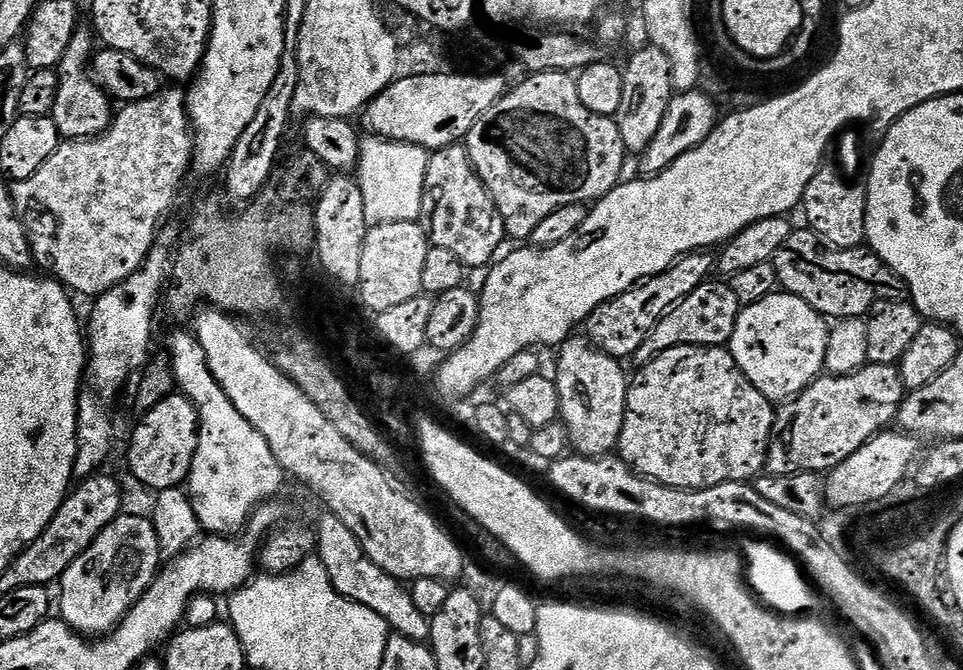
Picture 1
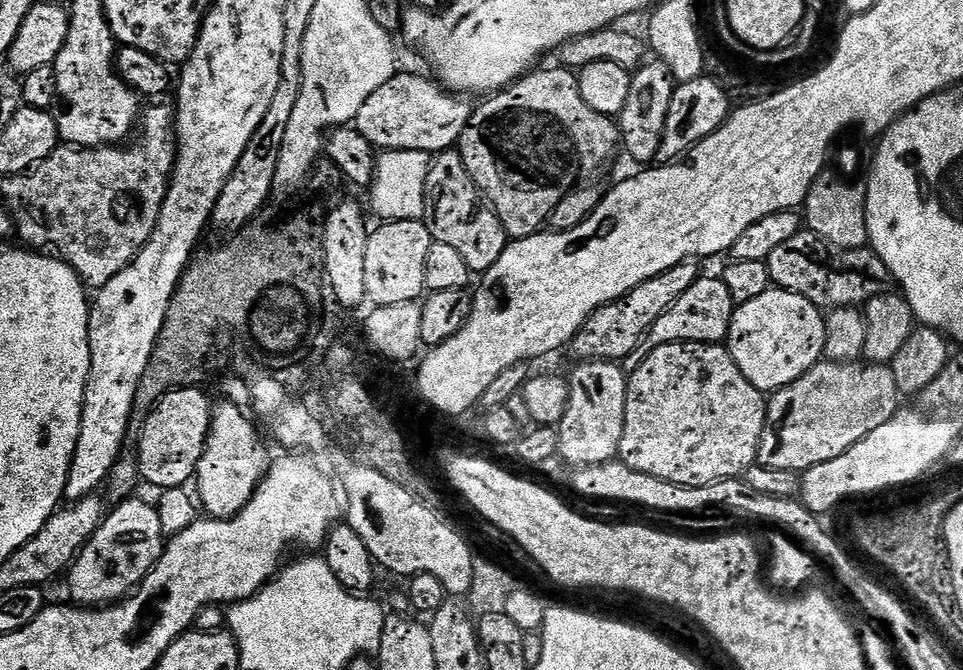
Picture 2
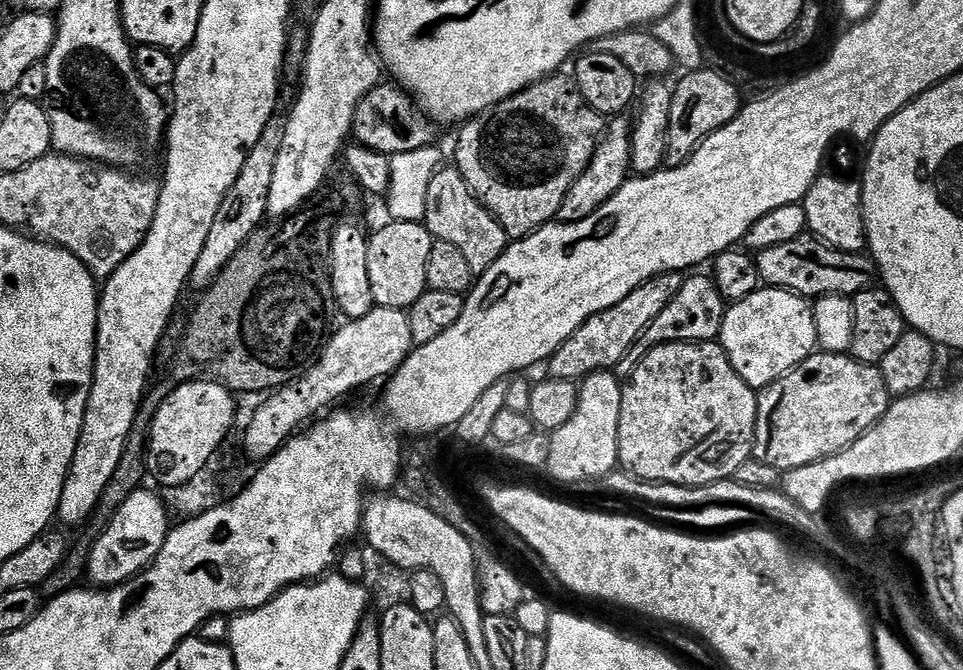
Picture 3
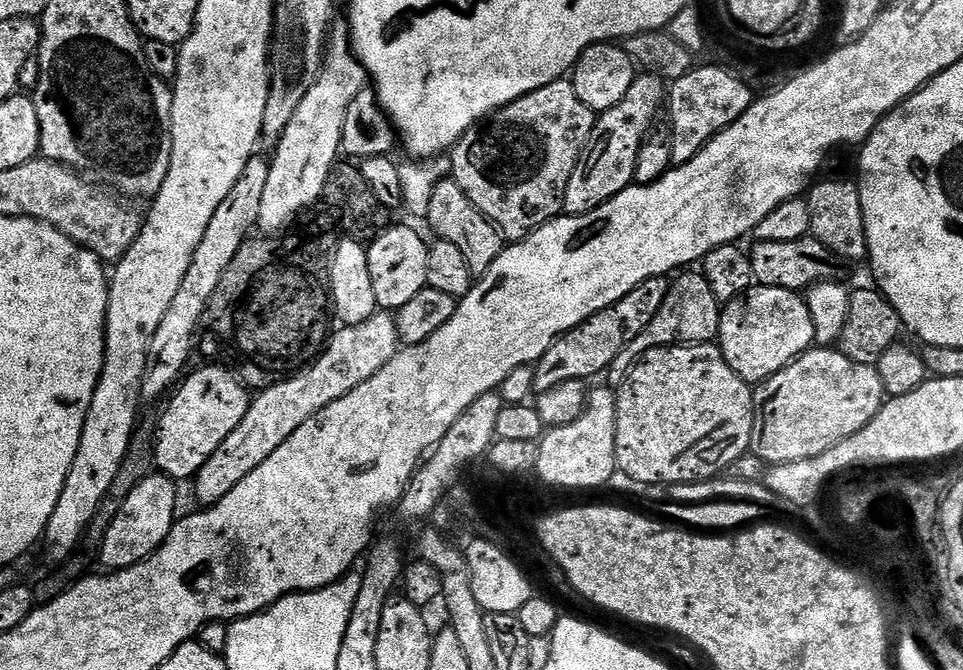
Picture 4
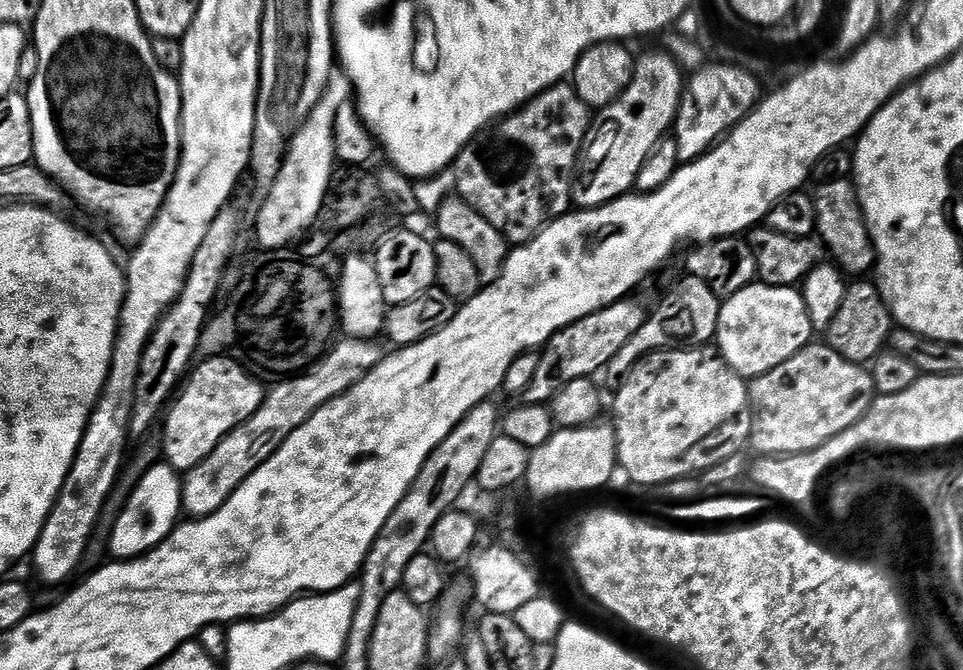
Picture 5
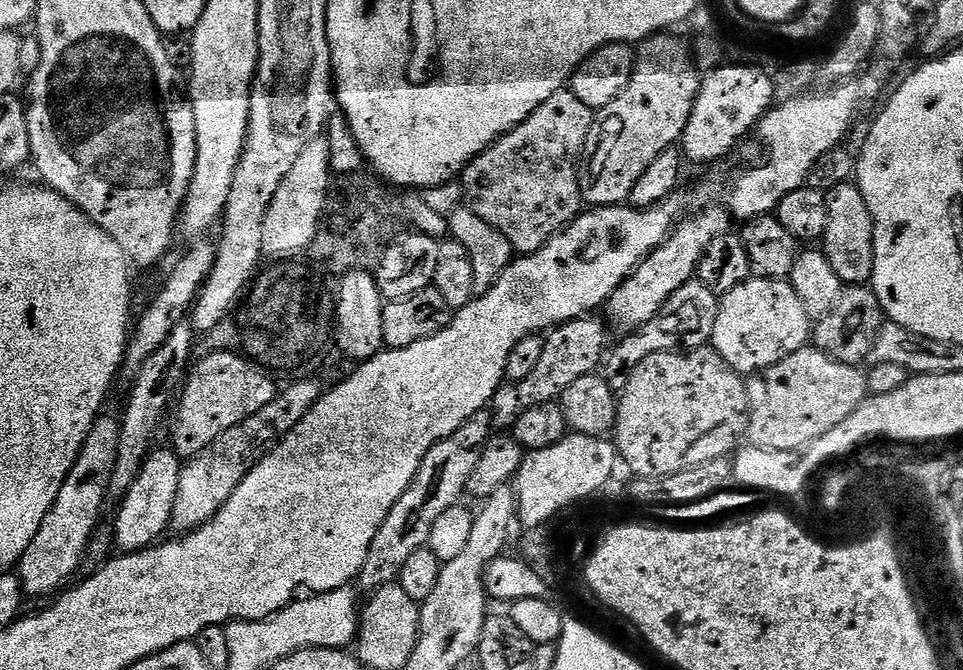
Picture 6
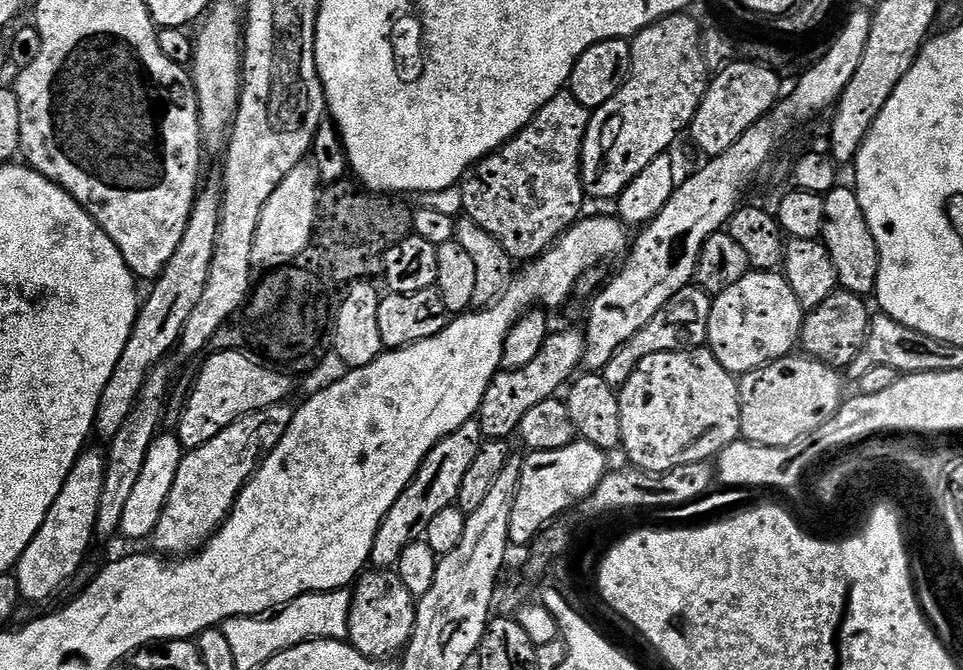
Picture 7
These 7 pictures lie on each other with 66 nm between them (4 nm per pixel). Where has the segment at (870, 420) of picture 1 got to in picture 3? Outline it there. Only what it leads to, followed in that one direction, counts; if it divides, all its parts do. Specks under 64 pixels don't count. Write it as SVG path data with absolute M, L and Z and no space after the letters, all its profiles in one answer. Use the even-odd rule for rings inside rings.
M817 350L807 356L797 368L775 380L769 388L763 389L756 401L758 418L752 447L753 457L758 462L766 462L766 466L774 466L774 470L783 474L802 466L810 466L849 448L884 417L890 397L877 365L863 364L848 354Z

